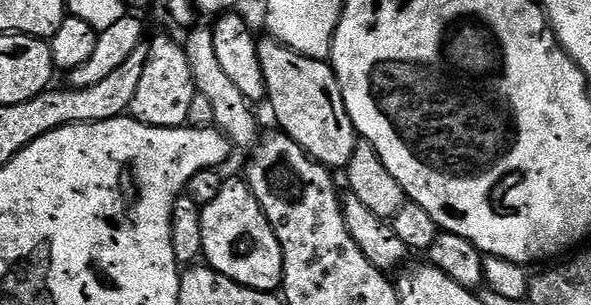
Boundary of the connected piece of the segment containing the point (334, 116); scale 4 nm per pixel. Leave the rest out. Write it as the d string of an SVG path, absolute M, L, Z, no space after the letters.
M272 36L262 37L257 43L257 51L263 68L267 106L273 109L281 125L278 127L316 162L330 168L343 168L351 160L359 135L345 107L332 65L320 58L296 54Z

